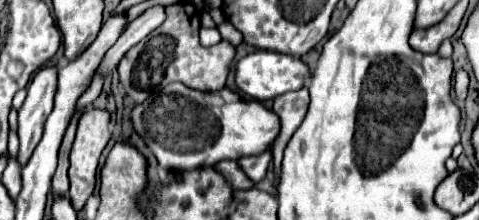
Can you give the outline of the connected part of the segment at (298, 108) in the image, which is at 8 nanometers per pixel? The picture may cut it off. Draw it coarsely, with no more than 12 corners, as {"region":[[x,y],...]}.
{"region":[[308,88],[274,98],[280,133],[272,147],[276,178],[284,149],[308,112]]}

